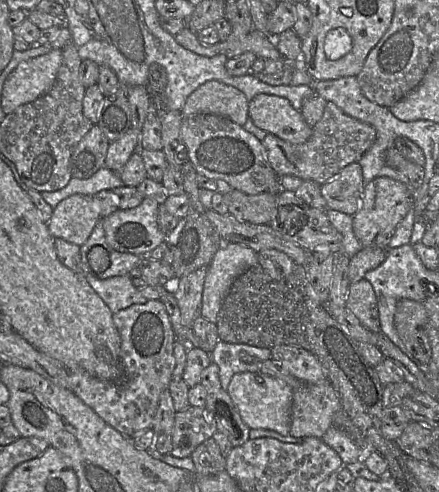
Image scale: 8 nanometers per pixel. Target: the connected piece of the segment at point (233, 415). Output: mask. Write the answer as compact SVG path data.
M212 362L201 372L201 384L206 389L206 409L216 423L216 430L225 434L233 447L249 438L250 428L244 423L231 397L221 386L219 367Z

